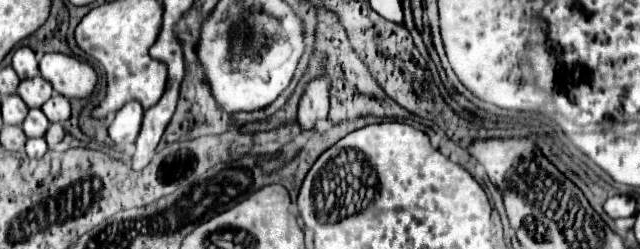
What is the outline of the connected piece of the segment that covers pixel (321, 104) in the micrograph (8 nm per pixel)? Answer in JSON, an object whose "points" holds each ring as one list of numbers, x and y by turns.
{"points":[[320,74,318,78,308,82,304,96,300,98,300,106,298,106,298,122,302,130,314,128,318,118,328,116,328,108,330,108,328,90,330,90,330,82,326,74]]}

